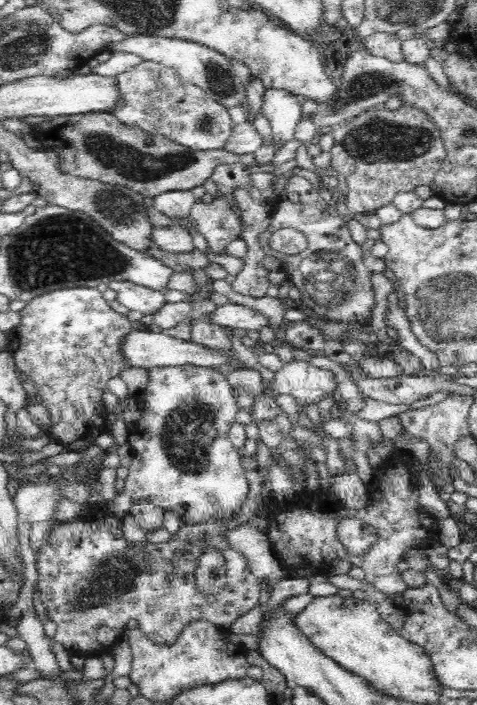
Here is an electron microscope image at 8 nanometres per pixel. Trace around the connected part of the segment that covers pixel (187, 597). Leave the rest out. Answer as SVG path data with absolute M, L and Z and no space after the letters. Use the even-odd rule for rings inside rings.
M109 509L98 510L95 518L88 520L54 524L35 554L38 577L33 585L44 610L48 612L47 616L50 616L52 622L56 624L52 640L62 644L69 652L87 655L100 653L106 646L116 643L125 629L126 622L131 618L137 620L140 630L150 640L166 646L172 646L188 624L200 620L228 631L235 618L239 618L258 604L261 589L261 579L248 572L246 559L238 552L228 549L226 542L222 541L223 534L228 532L224 526L232 520L234 516L215 518L212 523L193 525L181 523L180 529L172 535L167 544L152 545L147 542L146 547L132 547L126 543L122 520L114 516ZM209 547L216 549L225 560L227 582L217 593L204 593L196 585L194 574L198 558Z

